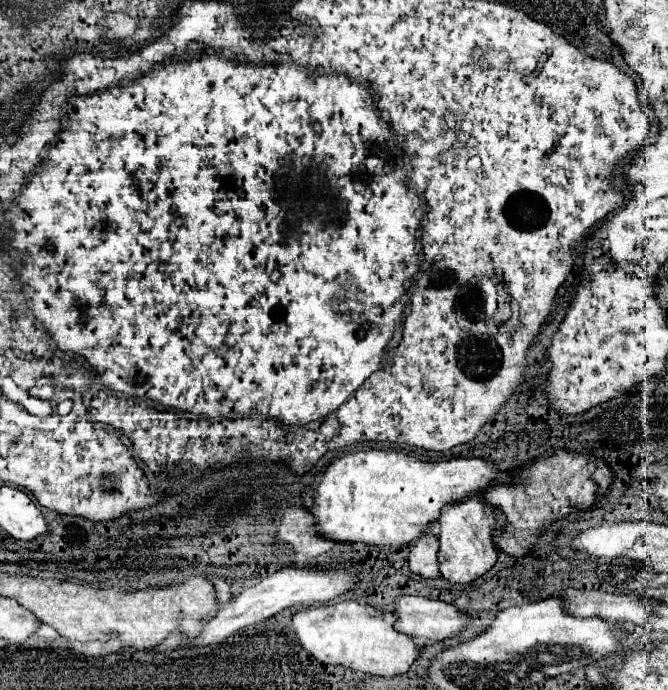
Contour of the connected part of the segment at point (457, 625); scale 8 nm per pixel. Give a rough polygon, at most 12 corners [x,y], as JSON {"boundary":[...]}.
{"boundary":[[397,597],[395,629],[429,641],[471,621],[449,603]]}

